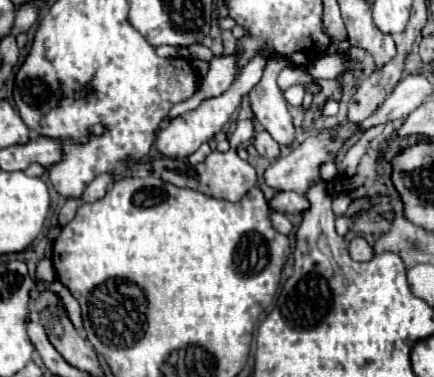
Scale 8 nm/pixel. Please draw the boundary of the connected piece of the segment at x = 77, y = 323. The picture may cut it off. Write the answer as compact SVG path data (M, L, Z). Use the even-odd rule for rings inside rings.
M55 280L55 282L51 282L51 290L55 290L61 298L63 298L63 304L67 306L67 314L69 314L69 318L71 318L71 322L73 322L73 326L79 330L79 334L81 336L85 336L85 330L83 330L83 322L81 322L81 308L79 308L79 302L73 298L73 294L59 282L59 280Z

